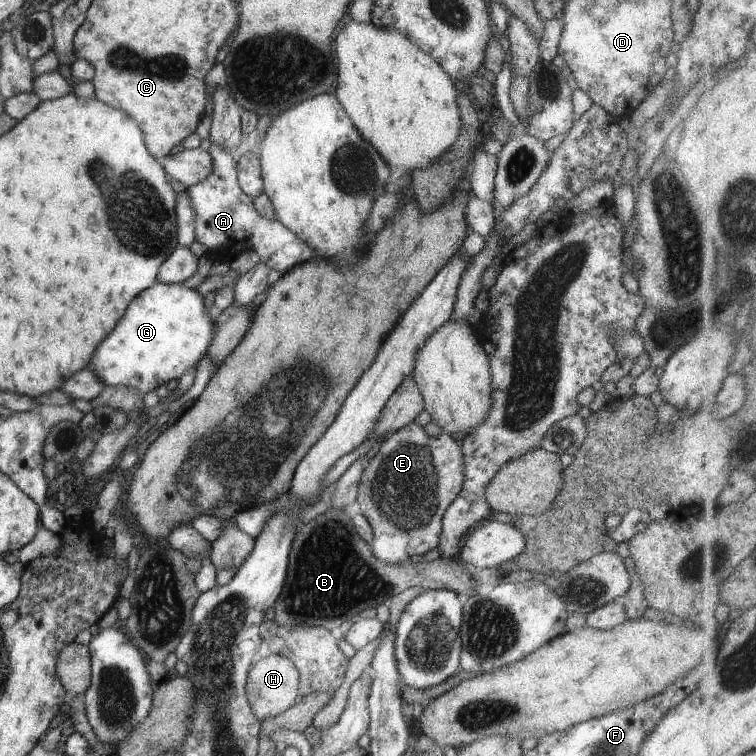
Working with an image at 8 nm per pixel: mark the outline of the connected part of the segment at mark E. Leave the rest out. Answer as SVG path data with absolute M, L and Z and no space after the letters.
M411 421L382 440L373 451L369 464L361 471L356 500L361 515L369 522L373 540L369 543L373 558L385 563L405 562L411 556L424 555L436 548L445 509L459 494L463 482L463 461L459 444L450 434L428 436L423 427Z

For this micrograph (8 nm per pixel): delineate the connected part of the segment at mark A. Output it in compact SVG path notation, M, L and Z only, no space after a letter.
M211 140L205 143L205 149L211 156L213 168L201 182L186 187L185 190L189 196L189 204L193 208L193 214L195 214L194 240L197 240L206 249L206 253L213 263L213 269L231 262L233 256L243 250L253 250L263 264L267 264L269 269L275 270L279 274L285 274L290 268L309 260L315 252L303 240L299 240L297 236L289 232L277 219L267 220L255 212L252 198L240 189L236 179L236 162L231 159L229 152L223 150L219 144L213 144Z

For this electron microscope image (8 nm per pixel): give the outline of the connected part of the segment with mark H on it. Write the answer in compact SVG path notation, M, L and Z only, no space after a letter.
M265 652L258 655L248 668L244 686L249 706L253 711L253 716L257 718L257 722L273 718L277 714L285 712L287 708L291 708L298 698L297 687L298 672L291 664L291 660Z

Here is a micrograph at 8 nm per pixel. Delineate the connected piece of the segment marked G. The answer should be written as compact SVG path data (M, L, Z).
M154 282L131 299L123 316L117 320L115 328L101 340L101 344L97 344L87 368L97 376L97 380L101 380L101 384L105 384L105 387L125 386L143 395L170 380L179 379L205 356L209 340L213 338L215 320L205 307L203 297L182 283Z

